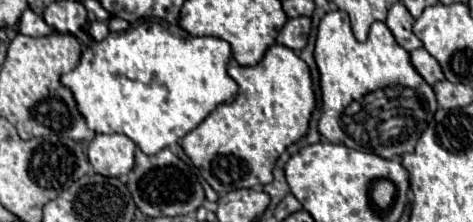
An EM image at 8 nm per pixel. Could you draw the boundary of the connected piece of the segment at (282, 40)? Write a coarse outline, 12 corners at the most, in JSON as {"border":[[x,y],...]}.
{"border":[[310,17],[290,19],[276,43],[300,53],[312,31]]}

